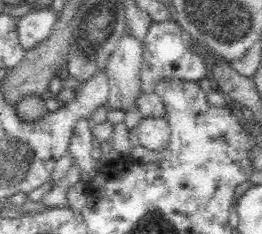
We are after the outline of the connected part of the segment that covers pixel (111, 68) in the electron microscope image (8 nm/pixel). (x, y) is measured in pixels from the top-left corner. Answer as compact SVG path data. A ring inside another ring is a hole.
M129 32L124 33L107 61L109 95L106 104L110 109L127 111L136 107L136 97L140 94L142 60L143 48L140 42Z

